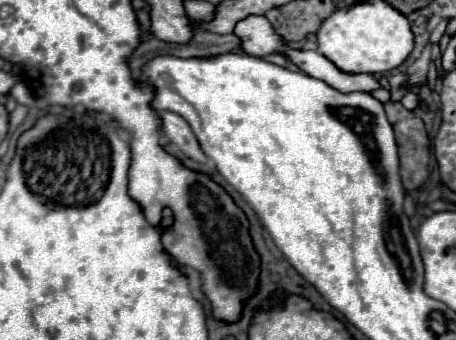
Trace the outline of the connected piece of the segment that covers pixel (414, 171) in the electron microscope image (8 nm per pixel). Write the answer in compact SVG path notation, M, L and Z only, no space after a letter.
M387 102L385 112L395 130L395 138L399 146L403 186L405 190L415 190L429 176L427 170L429 138L423 120L417 118L411 110L403 108L401 102Z

